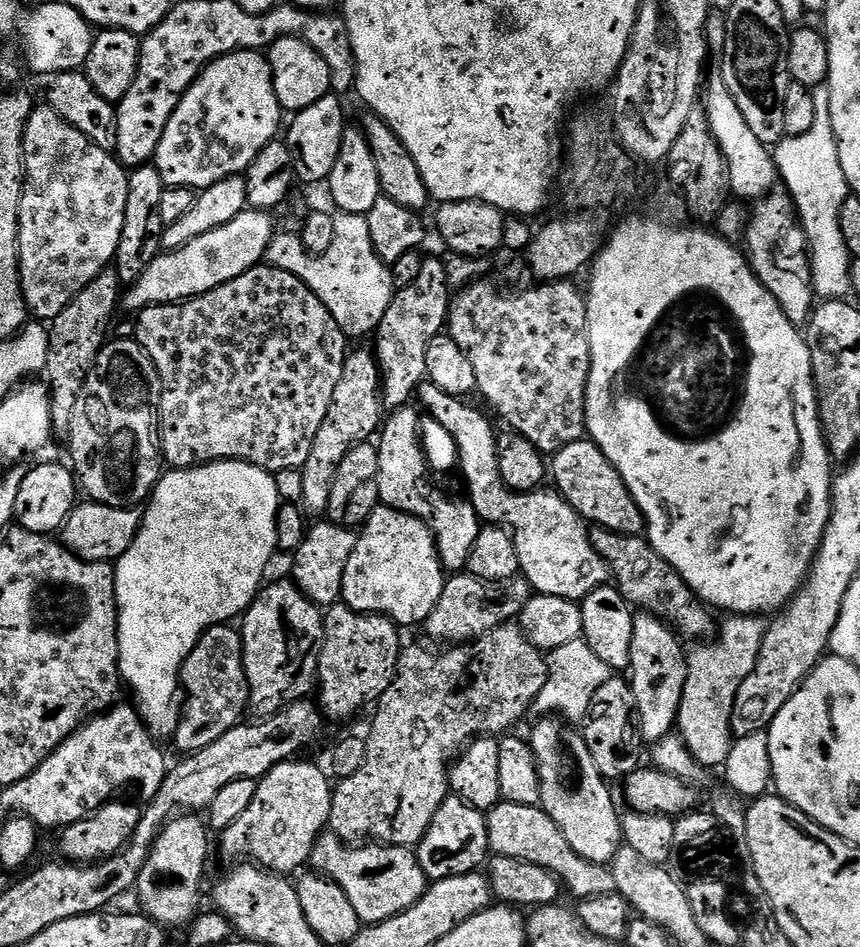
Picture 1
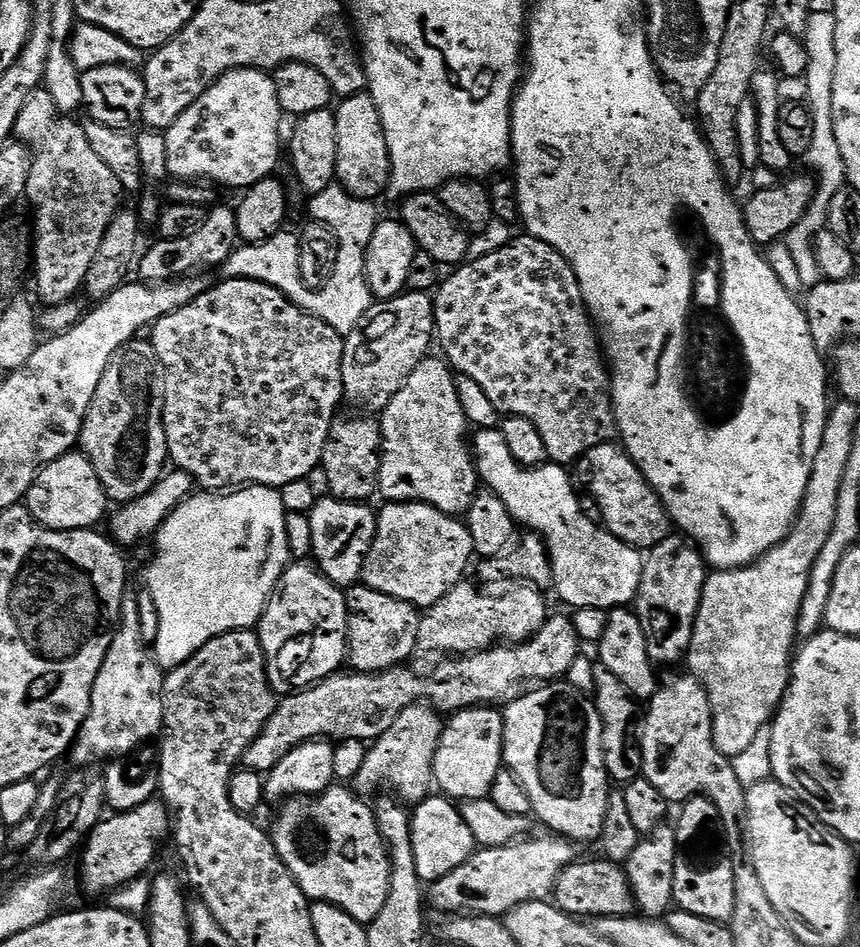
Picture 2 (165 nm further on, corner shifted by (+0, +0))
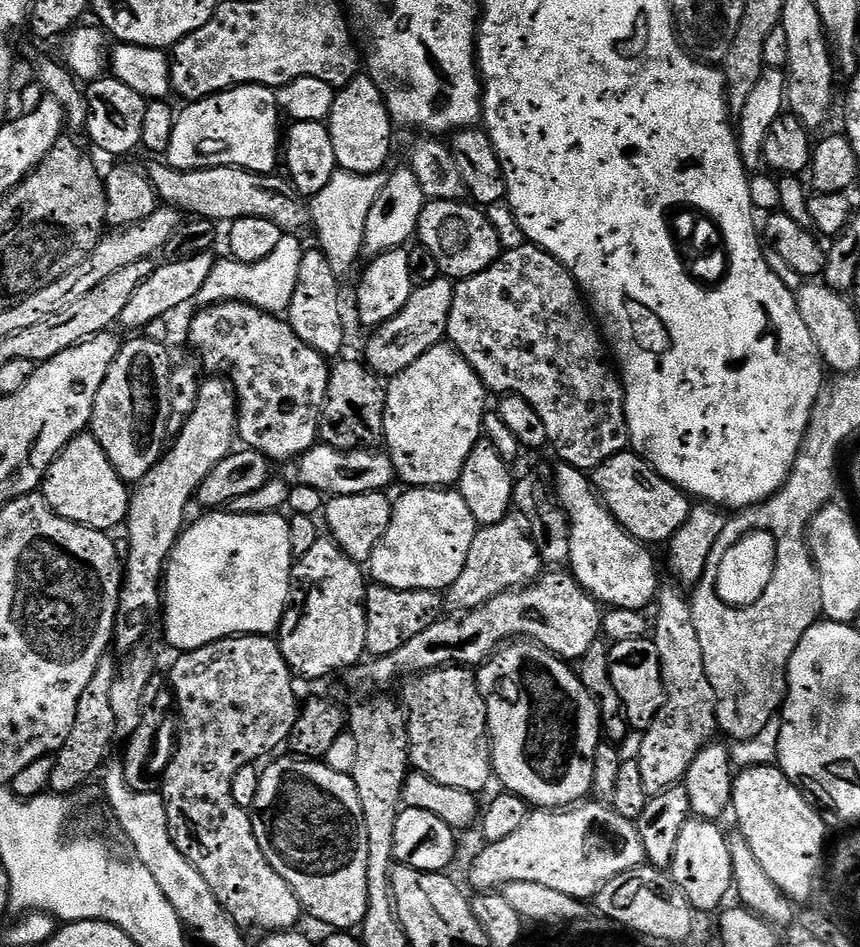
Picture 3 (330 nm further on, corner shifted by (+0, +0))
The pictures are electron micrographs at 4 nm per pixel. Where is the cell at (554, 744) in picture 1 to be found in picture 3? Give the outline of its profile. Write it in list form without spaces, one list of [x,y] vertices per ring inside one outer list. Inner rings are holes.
[[[508,642],[492,659],[479,665],[476,683],[480,685],[488,707],[488,734],[495,779],[501,780],[511,795],[522,797],[540,810],[564,810],[579,805],[592,791],[595,751],[602,742],[602,725],[600,708],[590,690],[586,690],[580,681],[573,665],[541,644]]]

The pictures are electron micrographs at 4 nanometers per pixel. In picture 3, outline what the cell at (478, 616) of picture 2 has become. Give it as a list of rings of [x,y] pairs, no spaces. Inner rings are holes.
[[[510,514],[494,526],[477,527],[470,554],[466,554],[466,566],[462,566],[462,574],[458,574],[458,578],[454,578],[452,585],[443,593],[444,603],[449,613],[463,614],[490,602],[490,598],[498,594],[519,590],[539,580],[541,575],[540,551],[532,541],[529,525]]]

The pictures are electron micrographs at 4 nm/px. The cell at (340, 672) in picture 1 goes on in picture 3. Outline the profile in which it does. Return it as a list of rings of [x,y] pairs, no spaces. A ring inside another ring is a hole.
[[[369,583],[364,594],[364,609],[368,615],[366,618],[368,652],[373,657],[394,654],[394,650],[406,646],[410,638],[422,634],[426,626],[441,619],[445,608],[443,595],[434,590],[394,590],[390,586]]]

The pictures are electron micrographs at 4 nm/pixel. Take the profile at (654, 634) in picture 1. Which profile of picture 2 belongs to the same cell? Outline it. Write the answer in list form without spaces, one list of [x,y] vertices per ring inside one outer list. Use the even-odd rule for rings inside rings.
[[[670,534],[658,546],[647,549],[634,611],[642,622],[653,665],[676,664],[679,660],[681,663],[687,657],[702,590],[709,575],[703,552],[683,535]]]

